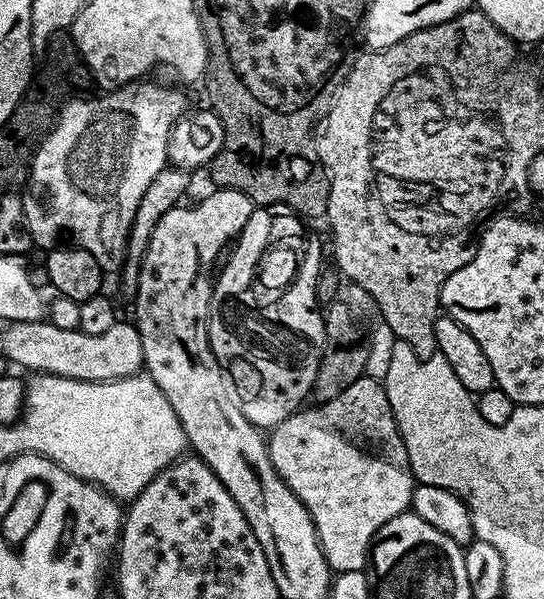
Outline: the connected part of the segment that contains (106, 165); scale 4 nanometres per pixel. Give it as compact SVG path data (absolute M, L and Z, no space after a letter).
M143 80L138 84L128 84L112 89L110 92L104 93L107 94L104 98L72 97L70 100L64 102L54 126L51 127L49 133L43 138L43 141L36 146L35 153L31 156L30 181L32 183L35 181L51 197L47 202L47 206L43 202L30 201L25 206L25 225L27 231L31 234L32 243L36 247L44 246L44 251L47 252L56 248L67 248L70 246L84 250L95 257L97 264L104 272L111 272L111 270L115 269L115 271L118 271L124 265L127 237L131 231L133 216L137 212L137 204L141 204L141 196L145 196L145 188L149 188L149 184L153 184L153 176L157 176L157 172L161 172L164 166L168 165L167 145L169 144L171 129L175 127L176 122L183 117L185 111L188 109L187 102L183 99L181 91L166 90L163 86L154 86L153 83L147 81Z

